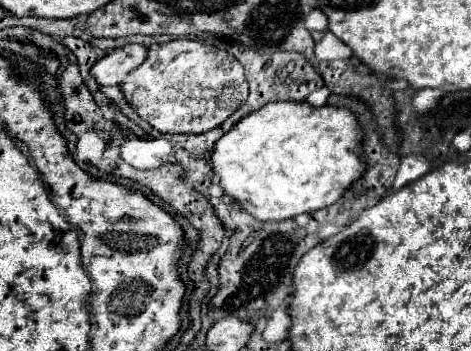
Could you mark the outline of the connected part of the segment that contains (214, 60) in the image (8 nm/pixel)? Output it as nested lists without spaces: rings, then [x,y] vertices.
[[[199,40],[151,44],[147,48],[145,62],[119,86],[139,118],[147,120],[163,134],[209,132],[227,120],[241,104],[245,104],[249,96],[243,66],[227,50]]]

